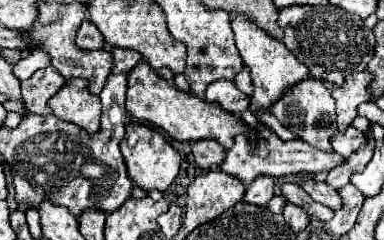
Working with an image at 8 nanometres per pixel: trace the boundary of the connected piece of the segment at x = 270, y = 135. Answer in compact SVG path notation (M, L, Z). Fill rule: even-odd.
M262 130L258 132L260 138L264 138L262 146L250 148L246 136L236 136L234 146L226 152L226 160L222 164L222 170L228 172L230 176L236 176L238 180L242 180L244 184L250 184L254 178L258 176L272 176L272 178L280 178L284 174L296 174L296 172L328 172L334 166L342 164L344 158L340 154L334 152L322 152L312 148L310 144L302 142L302 140L294 140L294 142L282 142L272 130Z

